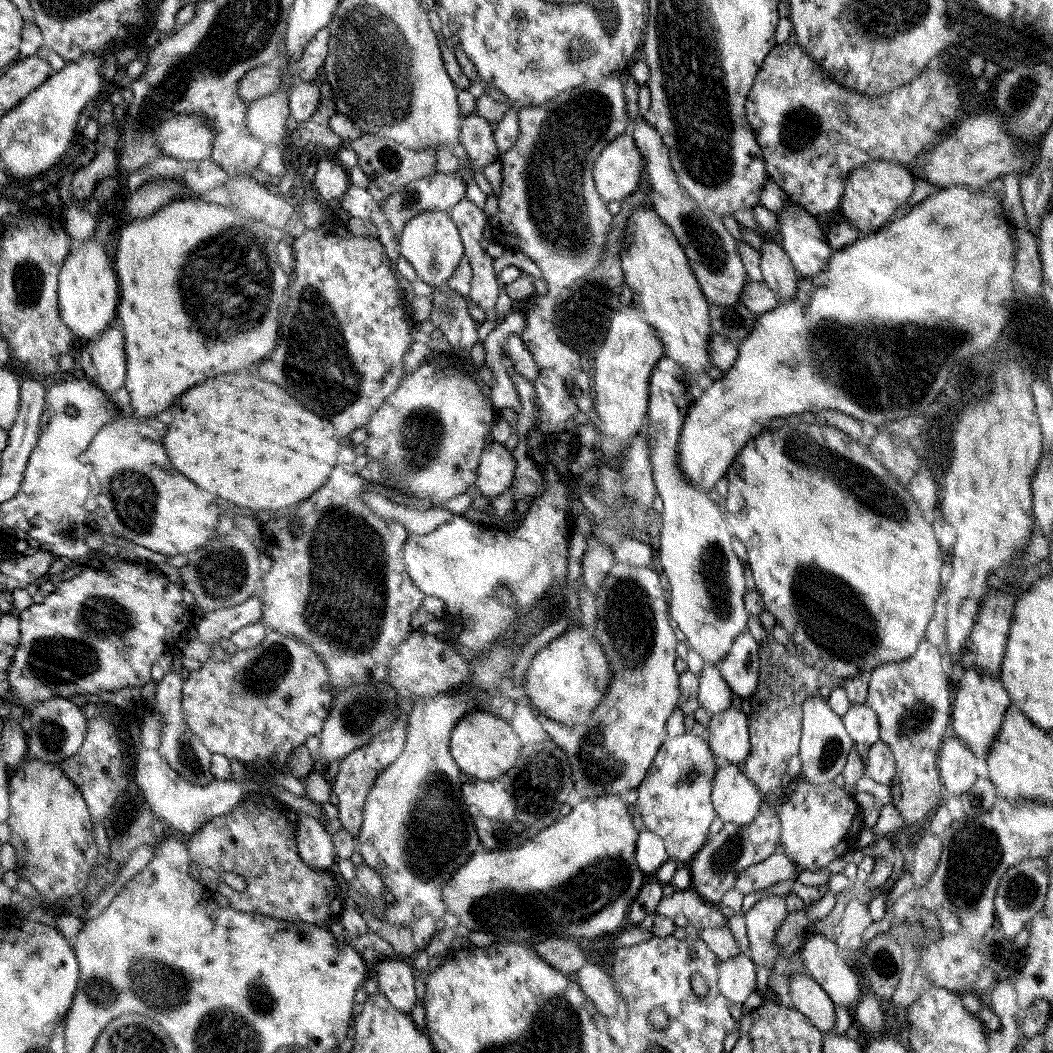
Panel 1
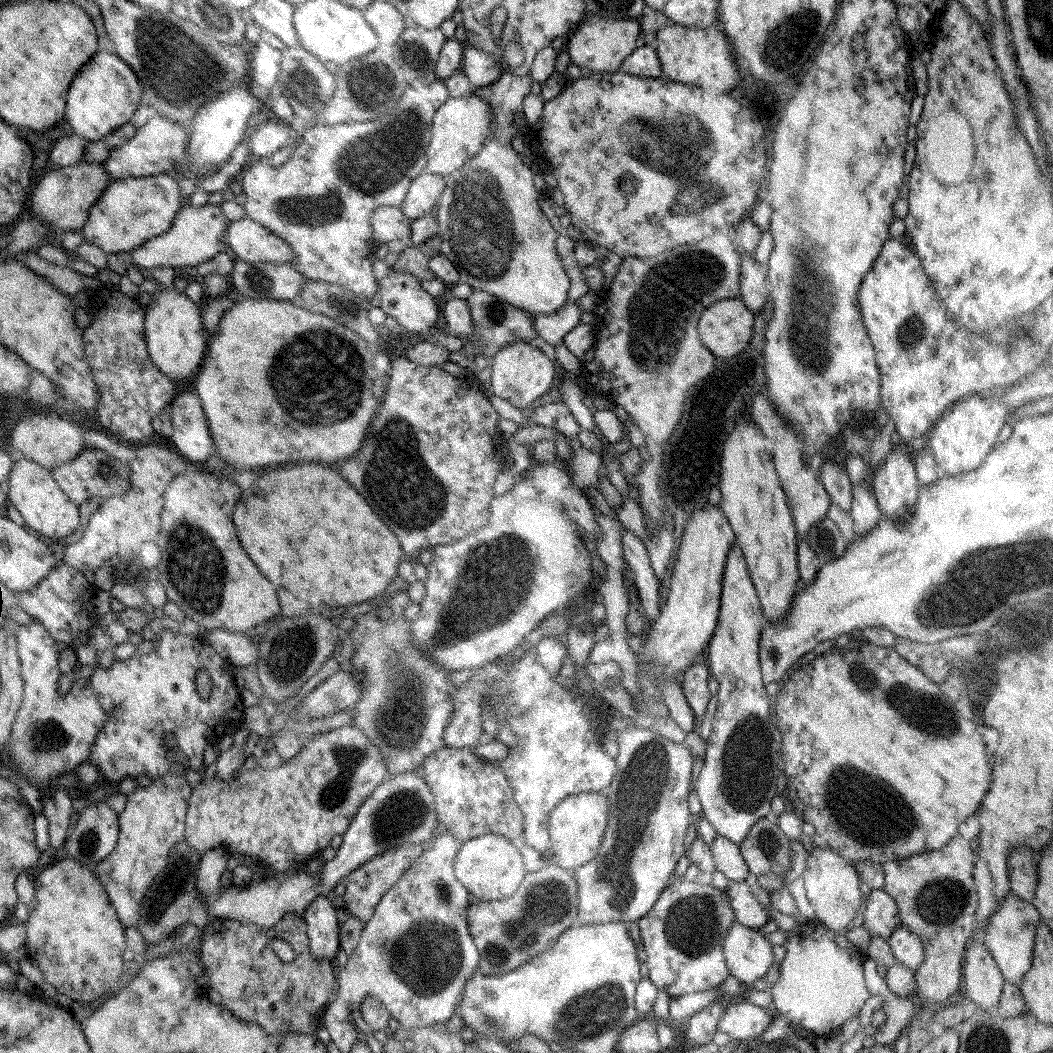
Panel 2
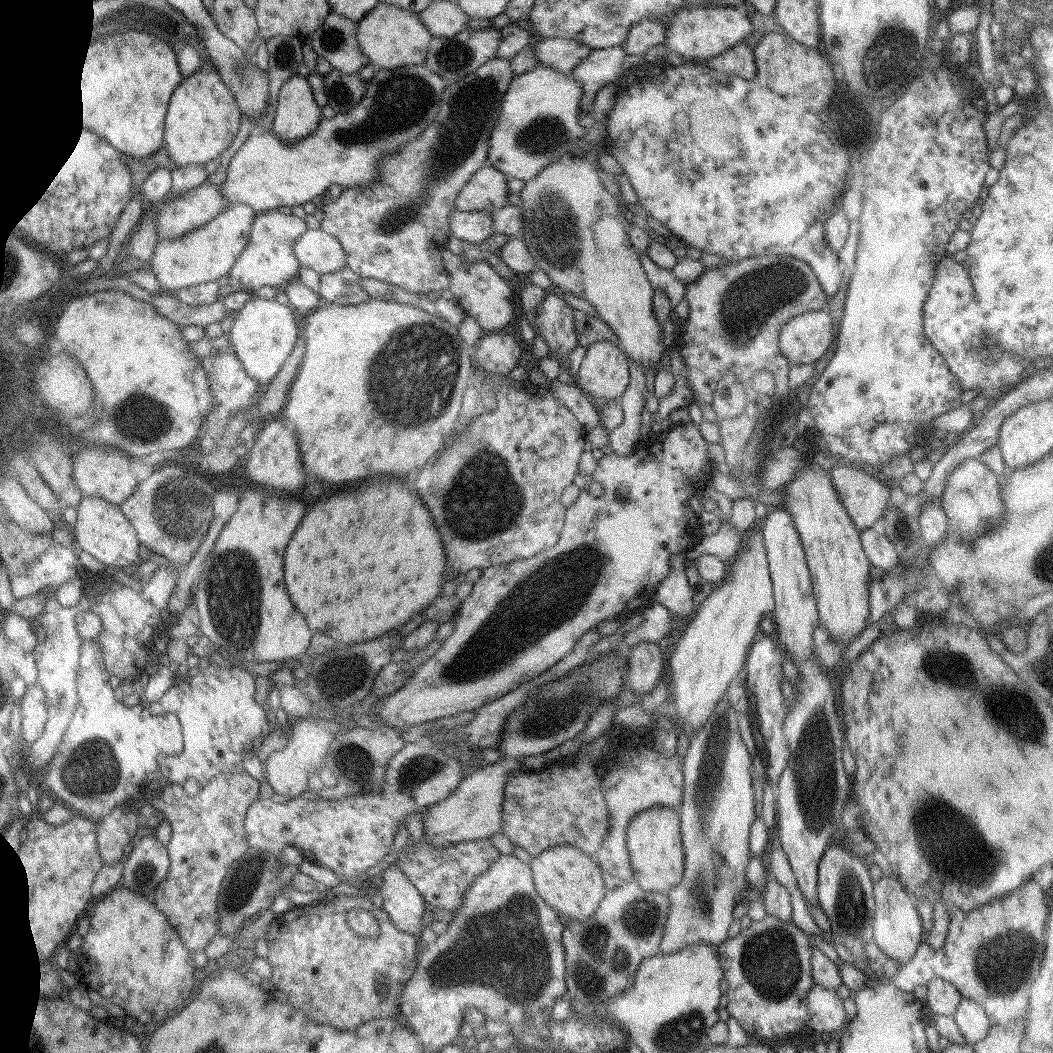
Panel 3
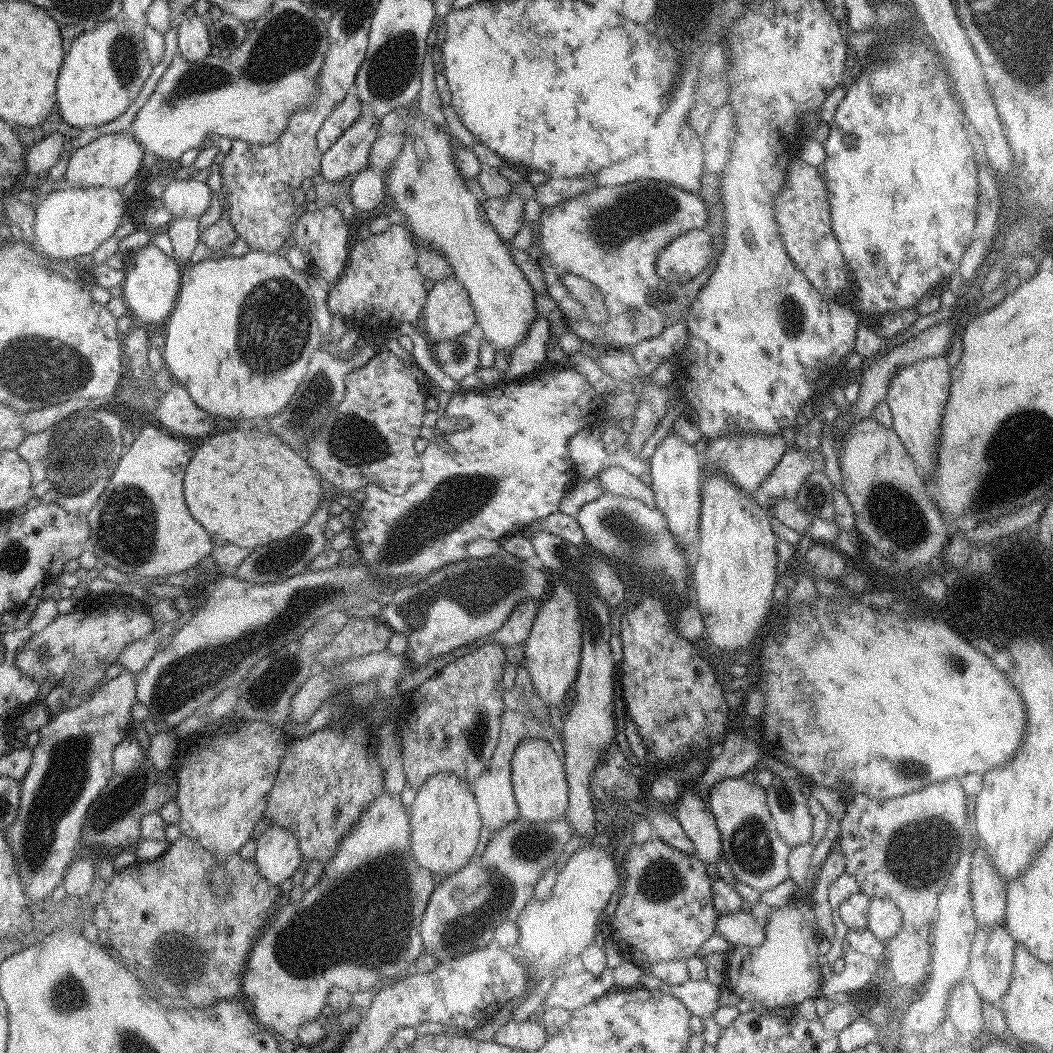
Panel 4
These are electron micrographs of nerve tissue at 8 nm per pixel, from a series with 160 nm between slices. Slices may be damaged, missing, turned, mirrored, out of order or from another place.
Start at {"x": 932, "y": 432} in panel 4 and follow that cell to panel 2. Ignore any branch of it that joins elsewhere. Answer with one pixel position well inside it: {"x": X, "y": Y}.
{"x": 962, "y": 440}

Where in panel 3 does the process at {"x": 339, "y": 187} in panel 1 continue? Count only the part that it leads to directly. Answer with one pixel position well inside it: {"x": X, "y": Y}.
{"x": 480, "y": 292}

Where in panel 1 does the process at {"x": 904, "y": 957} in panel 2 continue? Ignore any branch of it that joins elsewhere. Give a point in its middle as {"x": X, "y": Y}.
{"x": 881, "y": 765}

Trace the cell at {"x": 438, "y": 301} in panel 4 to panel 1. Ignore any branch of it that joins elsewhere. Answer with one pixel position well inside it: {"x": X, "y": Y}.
{"x": 432, "y": 241}

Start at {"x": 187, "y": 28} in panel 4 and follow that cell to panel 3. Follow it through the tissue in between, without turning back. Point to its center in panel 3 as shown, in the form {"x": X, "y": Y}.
{"x": 296, "y": 114}

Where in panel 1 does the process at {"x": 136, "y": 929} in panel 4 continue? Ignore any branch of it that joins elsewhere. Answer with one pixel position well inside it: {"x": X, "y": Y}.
{"x": 259, "y": 842}

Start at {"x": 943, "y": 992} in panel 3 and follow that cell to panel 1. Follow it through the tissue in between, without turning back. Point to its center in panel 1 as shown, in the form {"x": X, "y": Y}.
{"x": 862, "y": 724}

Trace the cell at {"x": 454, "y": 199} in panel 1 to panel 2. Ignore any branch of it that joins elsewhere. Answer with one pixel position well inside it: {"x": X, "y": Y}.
{"x": 552, "y": 327}

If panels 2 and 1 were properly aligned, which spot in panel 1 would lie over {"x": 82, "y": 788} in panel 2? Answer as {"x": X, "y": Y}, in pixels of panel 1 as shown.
{"x": 30, "y": 693}

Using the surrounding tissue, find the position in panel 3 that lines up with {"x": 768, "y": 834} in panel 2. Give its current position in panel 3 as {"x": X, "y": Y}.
{"x": 833, "y": 861}

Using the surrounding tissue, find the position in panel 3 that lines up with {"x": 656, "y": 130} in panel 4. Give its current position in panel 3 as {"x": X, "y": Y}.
{"x": 813, "y": 214}

